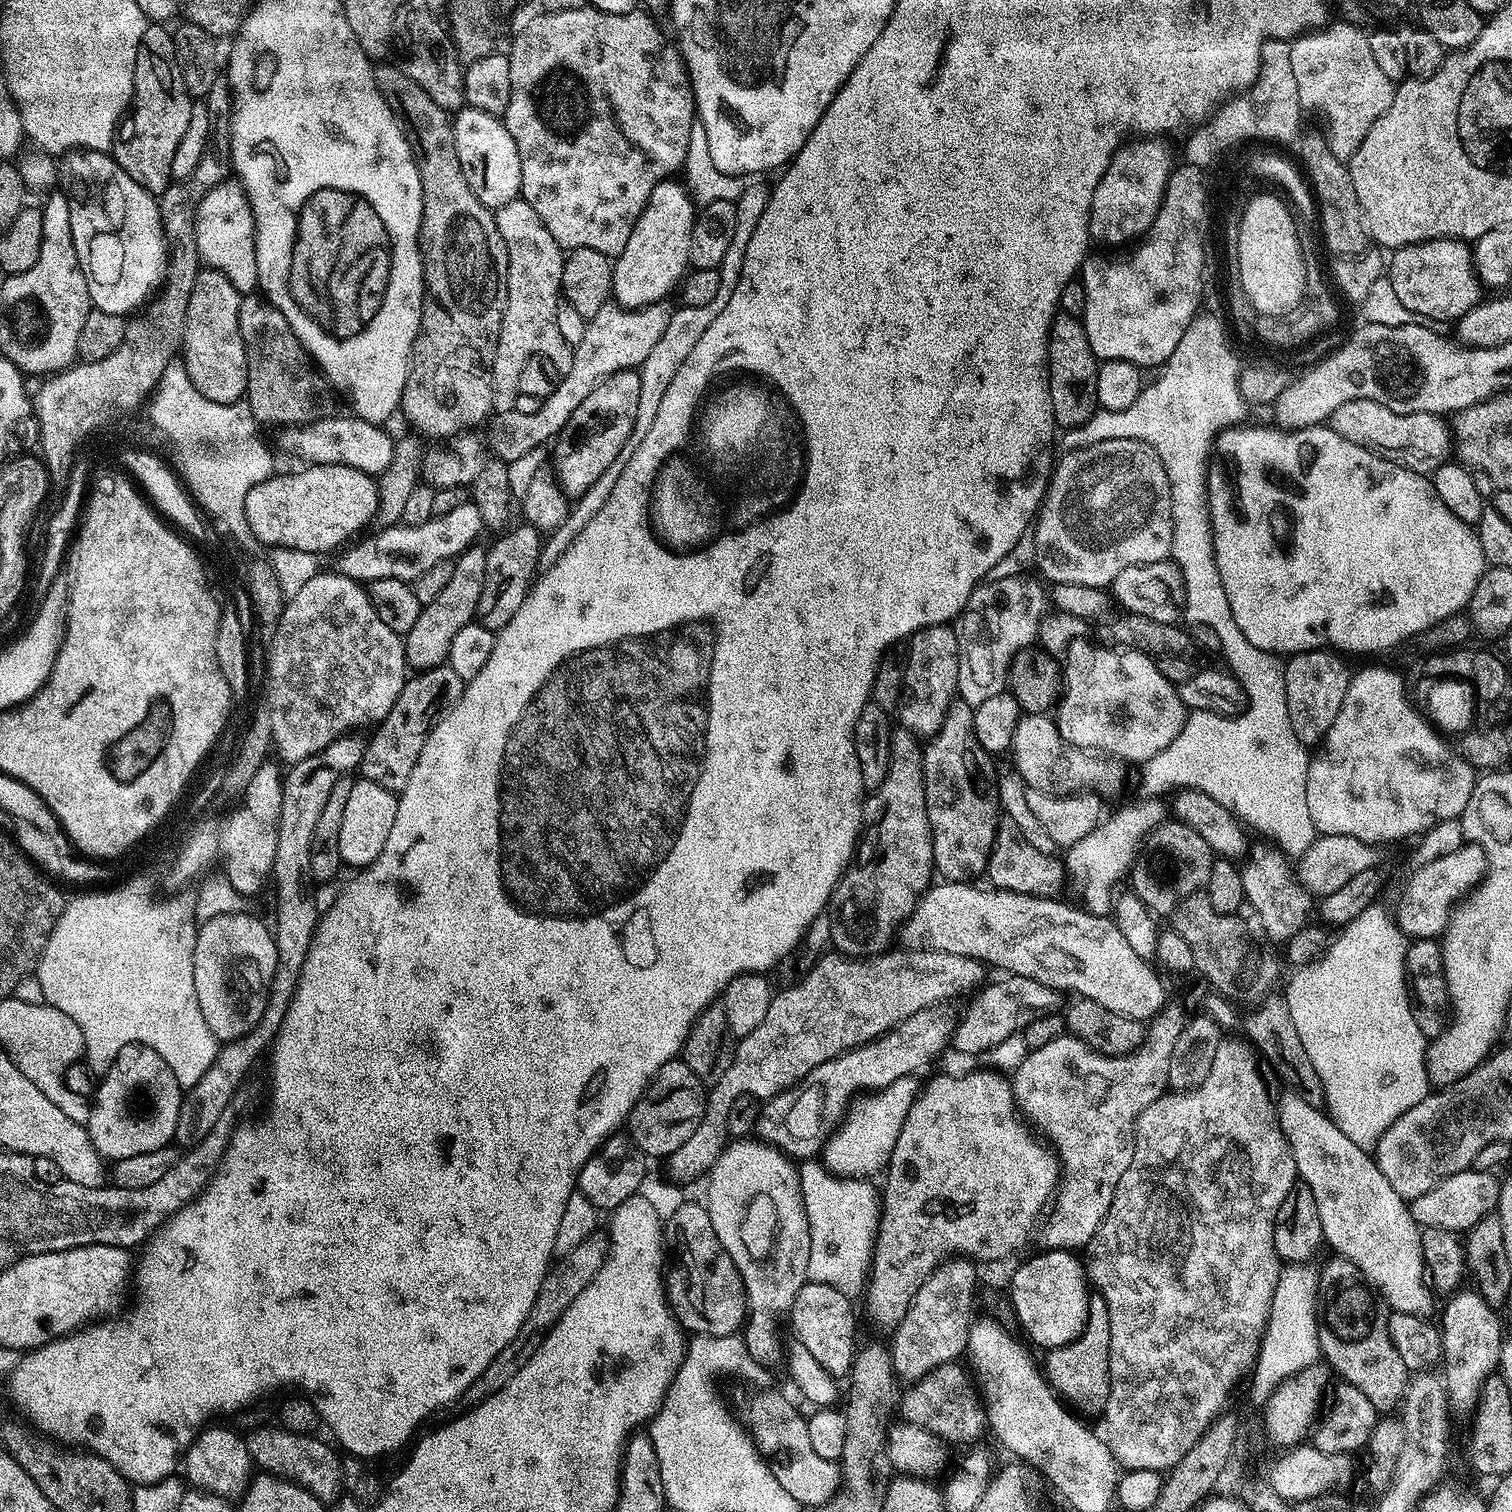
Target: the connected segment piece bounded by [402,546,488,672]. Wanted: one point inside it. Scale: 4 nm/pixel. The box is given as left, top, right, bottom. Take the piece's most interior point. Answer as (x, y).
(428, 644)

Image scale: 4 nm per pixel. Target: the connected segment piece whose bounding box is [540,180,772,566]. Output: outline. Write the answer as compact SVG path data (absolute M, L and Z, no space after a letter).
M752 180L745 183L740 196L734 202L736 210L733 241L730 242L729 249L726 250L725 257L722 258L718 269L720 280L717 296L713 297L711 302L706 302L706 306L690 306L689 308L680 306L677 307L678 310L675 309L672 312L670 322L666 322L666 330L663 331L662 338L658 338L658 342L650 349L650 354L646 354L646 362L642 362L639 366L638 418L634 418L634 430L630 430L630 438L626 438L626 446L622 446L622 450L618 450L618 458L614 458L614 462L610 462L610 466L606 466L602 478L598 478L598 482L594 482L594 486L590 486L590 490L586 490L586 494L575 497L574 503L568 509L565 521L543 541L540 550L541 565L547 566L558 562L558 558L574 542L574 538L578 538L580 531L588 525L590 518L594 518L594 514L598 514L598 510L602 510L602 506L606 506L606 498L610 496L610 490L614 490L614 482L618 482L622 470L626 470L626 462L630 462L634 450L641 444L642 438L646 438L650 426L654 426L654 414L658 414L658 406L662 403L662 398L665 397L666 389L670 386L674 374L678 374L678 366L682 366L682 362L689 356L690 350L694 350L694 346L698 346L698 338L702 338L702 334L706 334L706 326L710 326L710 322L714 322L714 318L718 318L718 314L722 314L722 310L726 310L726 302L730 302L734 288L741 278L746 247L749 246L750 238L753 237L754 230L757 229L758 221L762 218L763 211L766 210L766 203L769 201L772 189L770 184L758 181Z

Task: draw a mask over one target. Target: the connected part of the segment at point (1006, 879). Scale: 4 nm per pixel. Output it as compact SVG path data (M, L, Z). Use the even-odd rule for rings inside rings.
M1001 815L1000 824L996 828L992 853L988 859L987 883L993 888L1027 896L1059 897L1060 891L1064 888L1064 880L1066 881L1066 868L1061 861L1059 864L1056 858L1053 853L1034 850L1034 846L1030 846L1022 830L1014 826L1014 818Z

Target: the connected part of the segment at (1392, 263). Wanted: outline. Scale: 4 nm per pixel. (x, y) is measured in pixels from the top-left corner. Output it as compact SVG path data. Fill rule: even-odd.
M1423 240L1421 244L1397 248L1391 256L1386 264L1386 277L1399 301L1416 318L1456 322L1482 300L1473 249L1463 240Z

